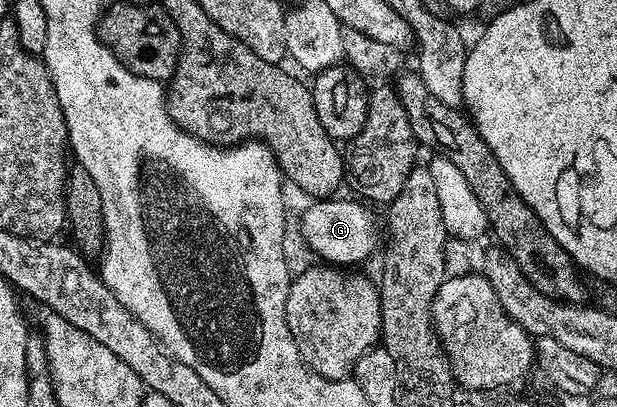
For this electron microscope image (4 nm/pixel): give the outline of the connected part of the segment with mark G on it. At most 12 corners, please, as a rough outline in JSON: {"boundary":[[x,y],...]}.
{"boundary":[[361,201],[310,202],[305,243],[329,265],[361,263],[377,223]]}

